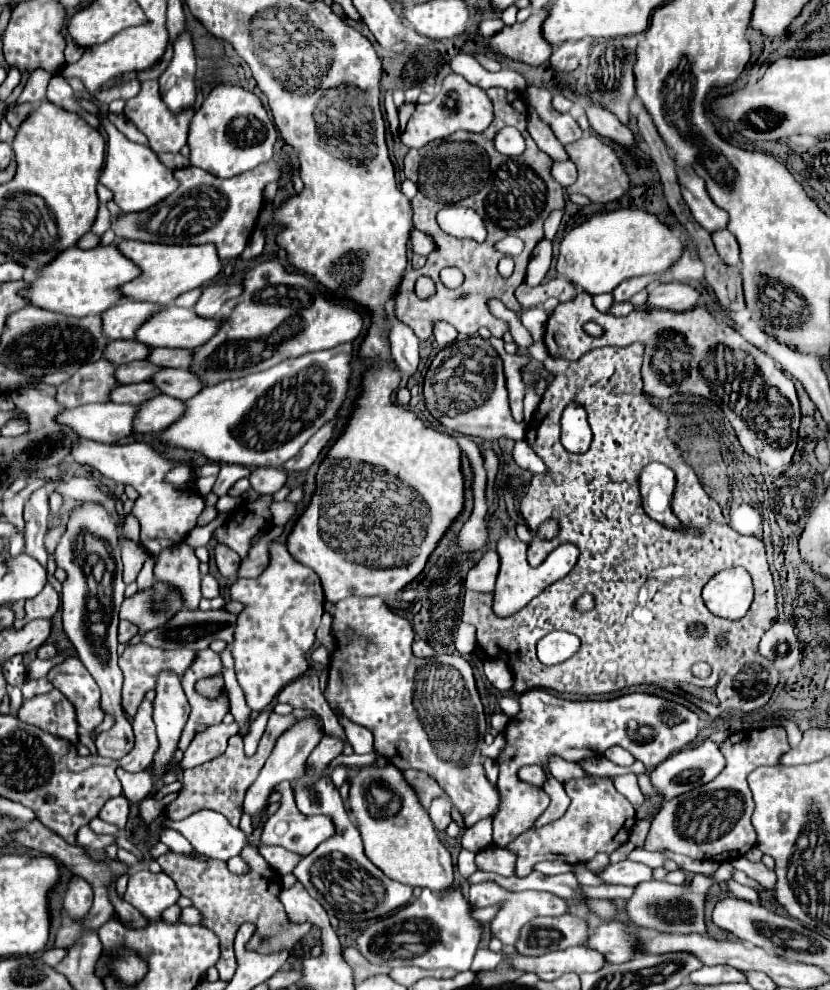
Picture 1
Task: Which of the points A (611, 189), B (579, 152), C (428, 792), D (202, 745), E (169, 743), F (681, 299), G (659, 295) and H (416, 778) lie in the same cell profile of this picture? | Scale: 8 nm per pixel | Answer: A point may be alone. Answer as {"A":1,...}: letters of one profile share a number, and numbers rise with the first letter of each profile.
{"A":1,"B":1,"C":2,"D":3,"E":4,"F":5,"G":5,"H":2}

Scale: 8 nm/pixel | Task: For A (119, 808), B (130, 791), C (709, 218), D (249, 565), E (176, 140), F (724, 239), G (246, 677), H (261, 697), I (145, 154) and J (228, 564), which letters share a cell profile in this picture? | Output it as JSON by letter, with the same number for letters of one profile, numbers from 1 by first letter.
{"A":1,"B":2,"C":3,"D":4,"E":5,"F":6,"G":7,"H":7,"I":8,"J":9}

